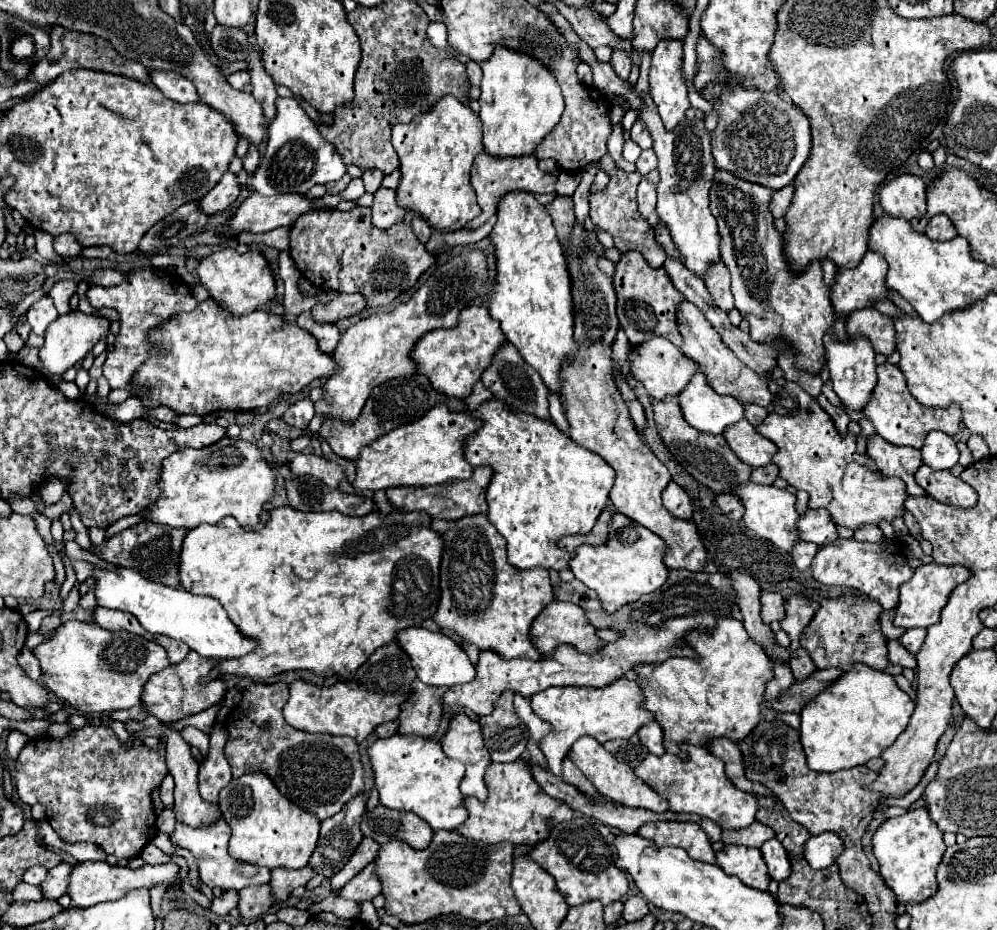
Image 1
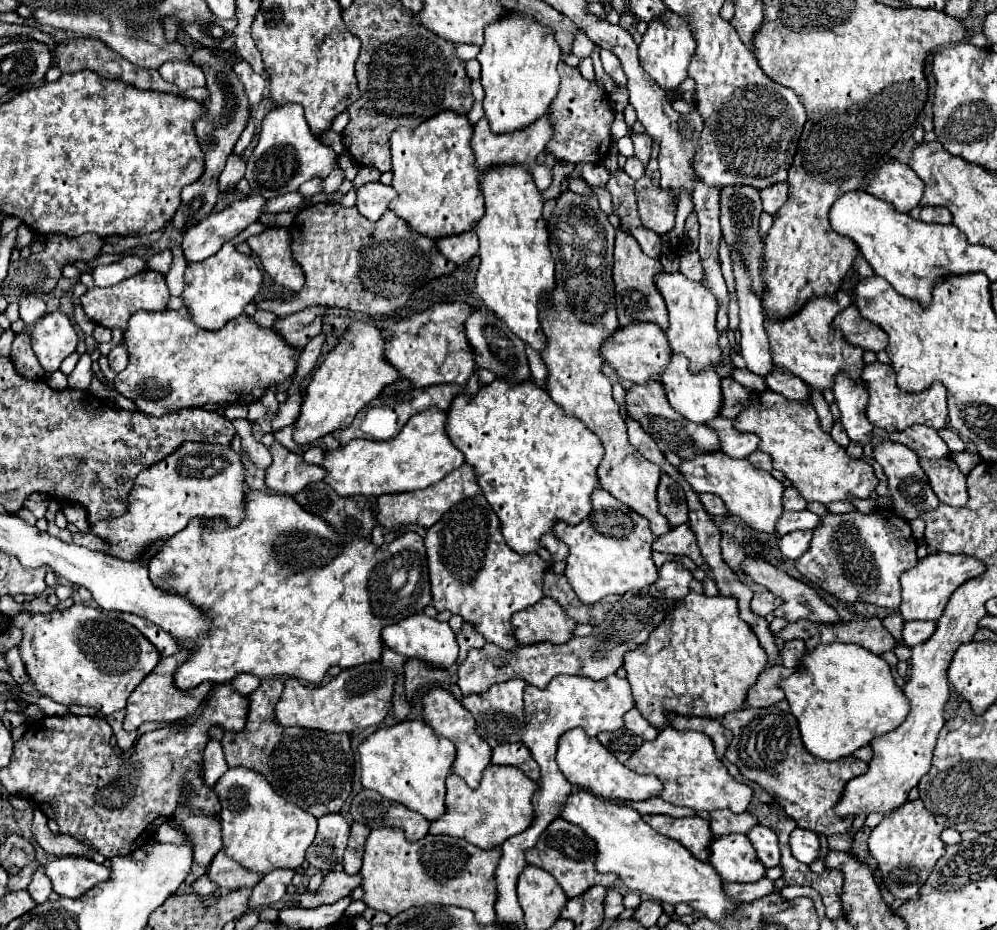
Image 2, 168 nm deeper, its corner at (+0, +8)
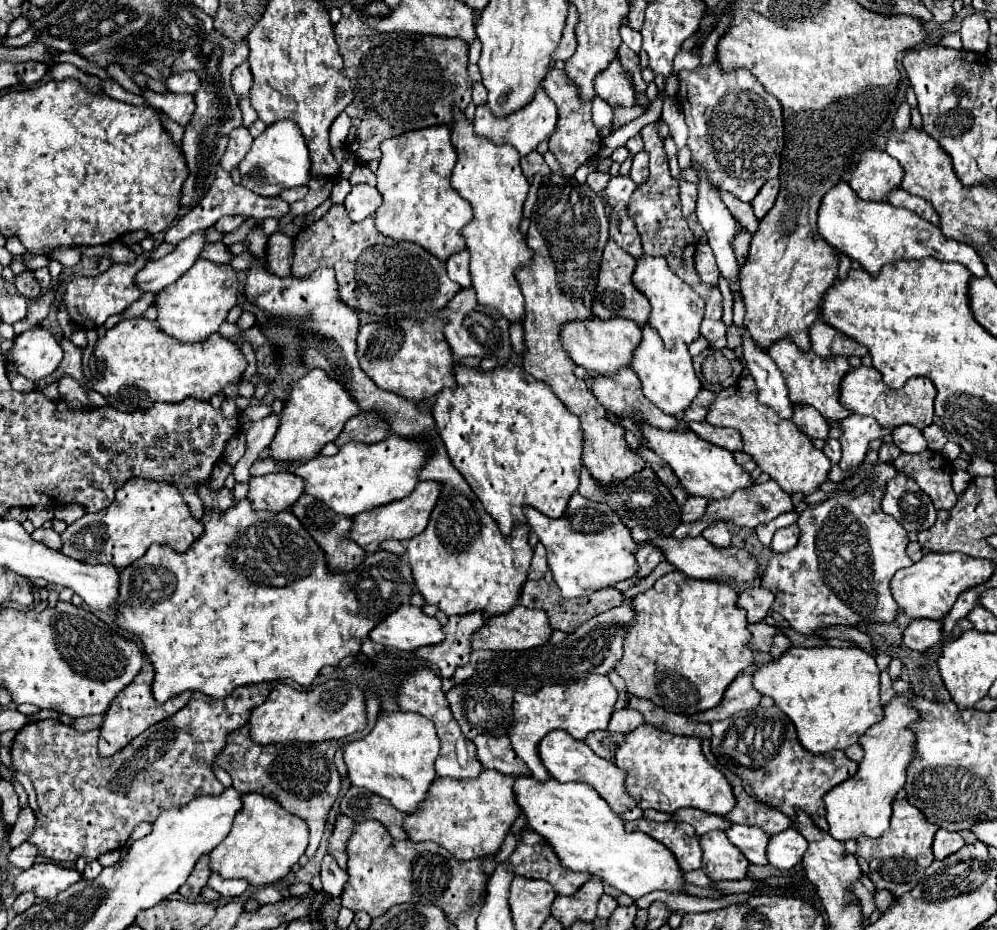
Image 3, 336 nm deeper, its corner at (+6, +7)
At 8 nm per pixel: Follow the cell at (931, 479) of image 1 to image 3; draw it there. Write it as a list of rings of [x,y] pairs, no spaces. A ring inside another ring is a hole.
[[[921,451],[915,455],[901,453],[893,461],[893,465],[897,467],[897,471],[915,479],[919,489],[931,497],[935,509],[951,509],[957,503],[957,495],[951,487],[953,465],[941,453],[935,451]]]

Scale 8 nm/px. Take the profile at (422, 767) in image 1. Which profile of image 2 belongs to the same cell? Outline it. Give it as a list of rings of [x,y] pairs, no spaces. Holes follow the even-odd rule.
[[[403,720],[389,728],[379,728],[359,744],[361,784],[369,790],[405,804],[407,808],[437,820],[445,814],[445,780],[455,762],[455,744],[437,736],[421,720]]]

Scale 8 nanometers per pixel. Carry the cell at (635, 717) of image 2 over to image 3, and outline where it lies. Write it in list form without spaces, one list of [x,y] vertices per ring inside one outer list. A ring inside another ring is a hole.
[[[621,709],[621,711],[615,711],[615,713],[611,715],[611,721],[609,721],[607,731],[627,735],[629,731],[635,731],[641,723],[643,723],[641,713],[631,711],[631,709]]]

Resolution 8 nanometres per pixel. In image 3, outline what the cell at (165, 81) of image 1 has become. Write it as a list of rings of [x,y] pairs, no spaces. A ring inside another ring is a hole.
[[[181,71],[167,79],[167,87],[171,93],[195,93],[201,85],[201,79],[193,71]]]

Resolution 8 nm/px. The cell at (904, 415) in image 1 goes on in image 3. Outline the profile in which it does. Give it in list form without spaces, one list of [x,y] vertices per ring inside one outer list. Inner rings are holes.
[[[857,367],[849,369],[845,379],[841,381],[841,405],[853,413],[871,415],[879,421],[879,425],[893,429],[903,423],[909,423],[913,427],[927,427],[933,421],[933,401],[935,401],[935,387],[925,377],[913,377],[905,383],[903,389],[889,389],[881,373],[877,373],[873,367]]]

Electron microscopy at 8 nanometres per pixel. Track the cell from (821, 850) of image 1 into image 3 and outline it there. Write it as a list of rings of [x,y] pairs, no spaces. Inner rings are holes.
[[[789,827],[787,831],[781,831],[777,835],[769,837],[767,843],[767,861],[771,867],[779,871],[791,871],[803,857],[807,847],[807,841],[799,831]]]

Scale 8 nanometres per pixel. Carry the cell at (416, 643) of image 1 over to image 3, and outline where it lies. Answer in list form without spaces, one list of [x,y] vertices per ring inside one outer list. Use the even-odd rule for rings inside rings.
[[[401,605],[387,619],[383,619],[369,637],[375,643],[389,645],[401,651],[415,651],[425,645],[437,645],[445,639],[435,617],[423,613],[415,605]]]

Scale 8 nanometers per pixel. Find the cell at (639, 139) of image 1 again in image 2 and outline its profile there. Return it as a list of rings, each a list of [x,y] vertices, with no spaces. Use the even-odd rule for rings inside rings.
[[[633,134],[633,144],[635,144],[635,156],[647,164],[649,162],[649,156],[651,156],[651,146],[653,146],[653,140],[649,134]]]

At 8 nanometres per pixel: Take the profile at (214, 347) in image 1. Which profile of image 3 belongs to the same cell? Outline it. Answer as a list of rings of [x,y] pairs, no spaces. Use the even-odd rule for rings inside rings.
[[[123,319],[107,329],[93,347],[93,359],[103,361],[105,369],[99,379],[87,379],[87,389],[101,393],[111,407],[125,413],[149,409],[157,401],[179,403],[187,397],[209,401],[227,383],[239,381],[247,369],[241,349],[219,333],[201,343],[181,343],[147,319]]]

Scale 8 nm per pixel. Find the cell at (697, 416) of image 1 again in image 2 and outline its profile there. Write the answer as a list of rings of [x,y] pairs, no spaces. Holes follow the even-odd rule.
[[[673,354],[671,364],[667,366],[667,370],[661,376],[661,382],[665,384],[665,392],[667,392],[669,404],[679,414],[689,418],[691,422],[705,424],[707,420],[713,420],[713,418],[719,416],[719,412],[723,408],[723,390],[721,390],[721,378],[717,376],[715,370],[707,368],[707,370],[701,370],[701,372],[693,374],[689,370],[687,358],[683,358],[683,354]]]

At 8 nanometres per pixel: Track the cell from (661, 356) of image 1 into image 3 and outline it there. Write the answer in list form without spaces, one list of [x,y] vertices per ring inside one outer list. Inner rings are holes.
[[[585,319],[585,321],[569,321],[561,329],[563,349],[575,365],[585,367],[591,373],[615,373],[621,367],[631,363],[633,349],[637,349],[641,341],[641,327],[629,319]]]

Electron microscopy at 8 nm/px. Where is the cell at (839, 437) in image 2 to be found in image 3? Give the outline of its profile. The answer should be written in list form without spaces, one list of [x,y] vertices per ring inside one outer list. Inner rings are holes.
[[[827,439],[823,453],[829,457],[831,465],[837,465],[839,459],[841,459],[841,445],[839,445],[839,441],[837,439]]]

